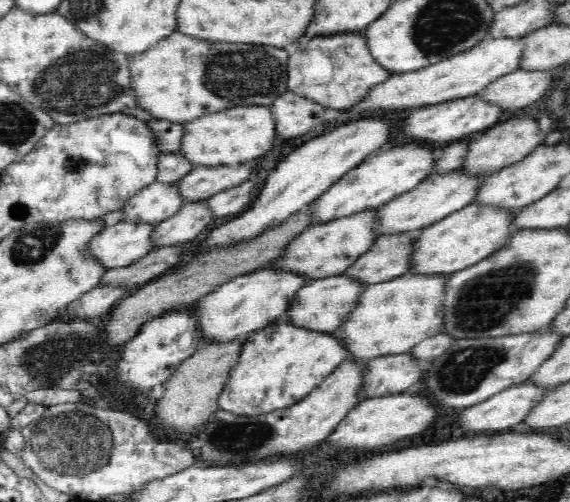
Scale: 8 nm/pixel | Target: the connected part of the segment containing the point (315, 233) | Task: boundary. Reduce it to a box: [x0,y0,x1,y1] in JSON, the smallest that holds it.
[263,211,376,281]

